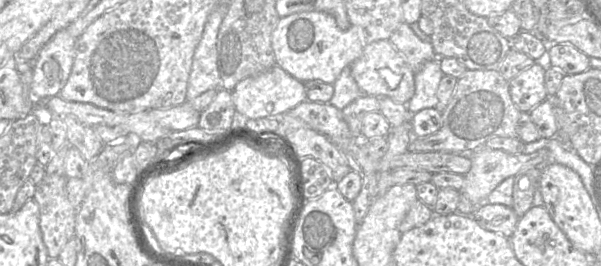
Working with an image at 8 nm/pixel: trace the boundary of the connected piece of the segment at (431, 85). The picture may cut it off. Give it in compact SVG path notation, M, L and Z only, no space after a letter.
M440 61L426 62L415 74L415 93L405 104L409 111L416 113L425 108L436 108L437 90L444 74Z

